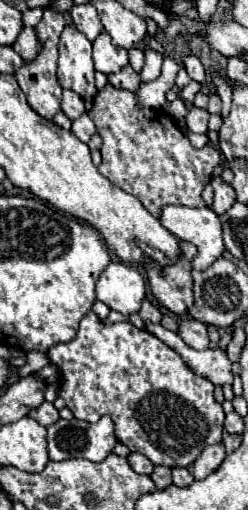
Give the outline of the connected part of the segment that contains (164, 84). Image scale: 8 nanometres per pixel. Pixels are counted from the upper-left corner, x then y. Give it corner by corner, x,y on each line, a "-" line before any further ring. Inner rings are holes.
166,57
164,65
162,65
162,75
158,79
154,79
152,83
146,83
138,89
138,103
146,109
166,109
168,101
166,101
166,91
174,85
176,73
180,71
180,65
172,59

